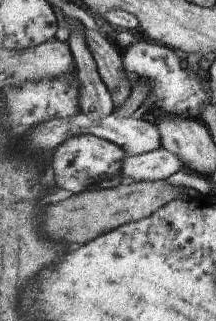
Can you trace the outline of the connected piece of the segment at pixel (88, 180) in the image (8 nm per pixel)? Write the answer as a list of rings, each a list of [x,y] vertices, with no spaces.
[[[95,135],[69,136],[55,149],[55,166],[53,166],[55,180],[61,188],[67,188],[74,193],[127,185],[134,180],[123,178],[123,174],[121,174],[121,164],[124,162],[125,156],[123,148]]]

